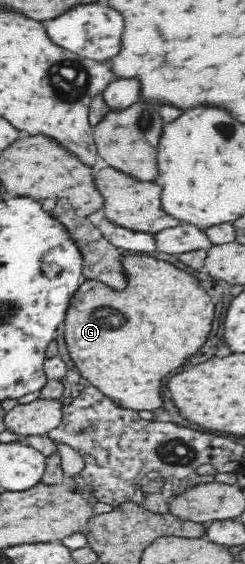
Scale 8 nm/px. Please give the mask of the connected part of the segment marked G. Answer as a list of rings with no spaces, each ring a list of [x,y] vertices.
[[[152,255],[125,256],[121,264],[127,276],[127,289],[115,293],[103,282],[86,279],[79,285],[67,307],[63,336],[75,369],[89,385],[97,387],[118,407],[151,411],[162,407],[163,379],[201,349],[209,337],[211,323],[217,319],[217,313],[202,283],[173,264]]]

